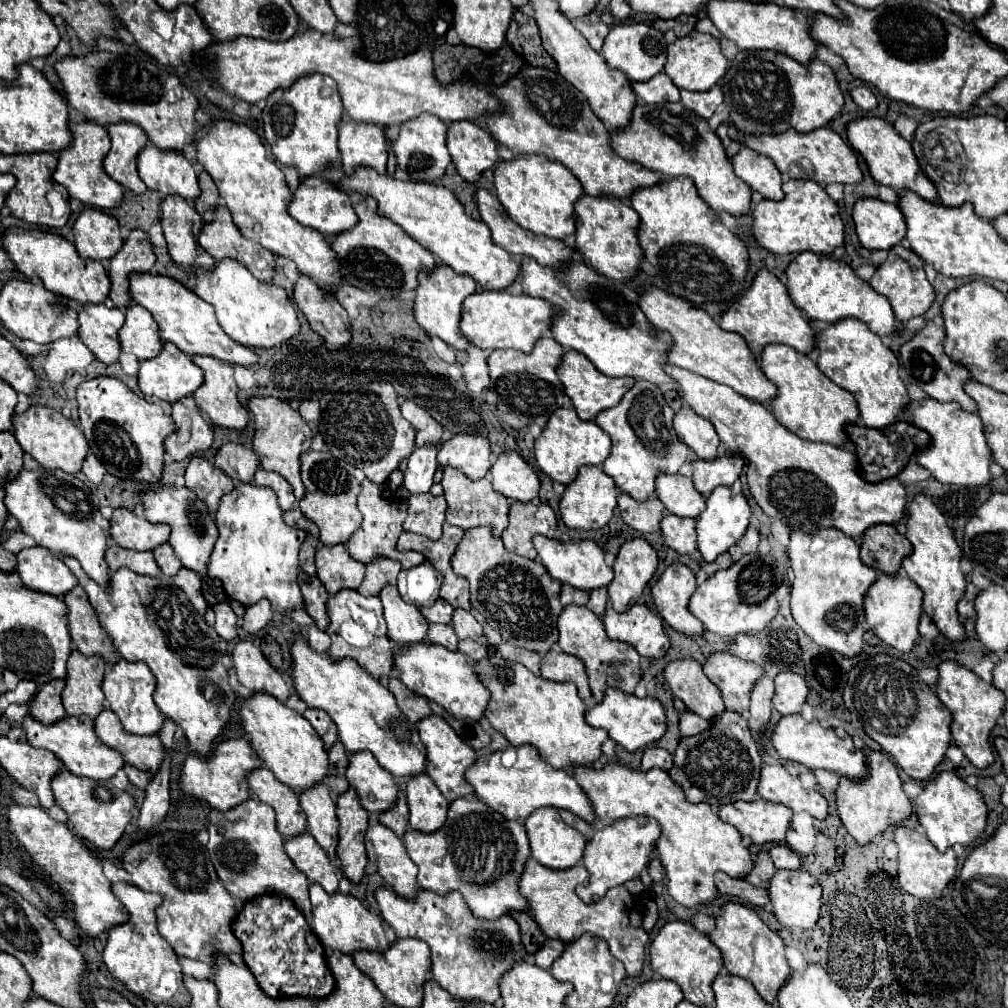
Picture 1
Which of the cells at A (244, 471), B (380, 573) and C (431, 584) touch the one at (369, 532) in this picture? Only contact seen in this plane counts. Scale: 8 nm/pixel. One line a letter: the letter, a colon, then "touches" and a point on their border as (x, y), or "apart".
A: apart
B: touches (388, 557)
C: touches (413, 566)

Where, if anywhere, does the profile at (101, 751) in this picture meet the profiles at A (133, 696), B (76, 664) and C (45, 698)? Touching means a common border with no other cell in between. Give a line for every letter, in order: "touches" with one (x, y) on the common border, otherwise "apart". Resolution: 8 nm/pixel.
A: apart
B: touches (81, 714)
C: touches (44, 721)

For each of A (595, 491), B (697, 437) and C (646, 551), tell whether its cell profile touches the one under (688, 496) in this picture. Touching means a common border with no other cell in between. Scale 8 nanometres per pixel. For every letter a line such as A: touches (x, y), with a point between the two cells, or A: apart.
A: apart
B: apart
C: apart

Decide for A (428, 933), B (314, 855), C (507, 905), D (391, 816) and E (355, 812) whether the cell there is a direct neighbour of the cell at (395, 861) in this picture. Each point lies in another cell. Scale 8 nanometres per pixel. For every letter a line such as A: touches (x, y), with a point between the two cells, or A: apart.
A: touches (401, 894)
B: apart
C: touches (411, 860)
D: touches (390, 828)
E: touches (364, 843)

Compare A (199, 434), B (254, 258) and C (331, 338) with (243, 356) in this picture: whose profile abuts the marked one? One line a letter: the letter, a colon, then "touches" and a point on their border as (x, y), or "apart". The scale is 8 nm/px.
A: apart
B: apart
C: apart

